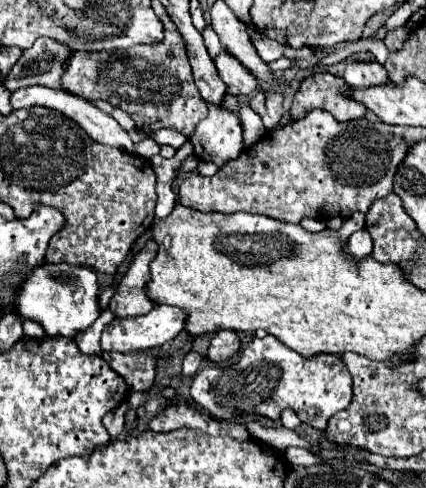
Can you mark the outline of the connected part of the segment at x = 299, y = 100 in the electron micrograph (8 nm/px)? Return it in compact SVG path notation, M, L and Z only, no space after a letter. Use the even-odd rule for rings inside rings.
M314 73L312 77L304 79L294 103L292 103L292 117L300 119L314 109L324 109L334 115L338 121L354 121L366 115L366 107L356 103L348 95L350 85L342 77L334 77L330 73Z

